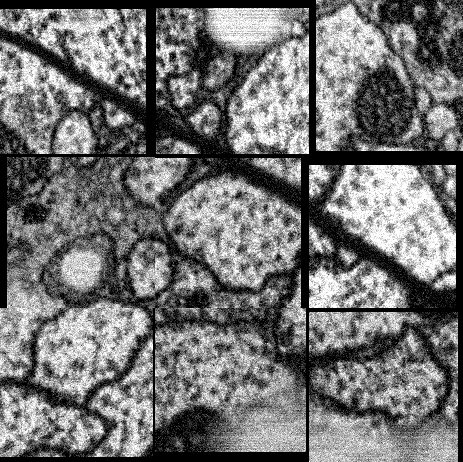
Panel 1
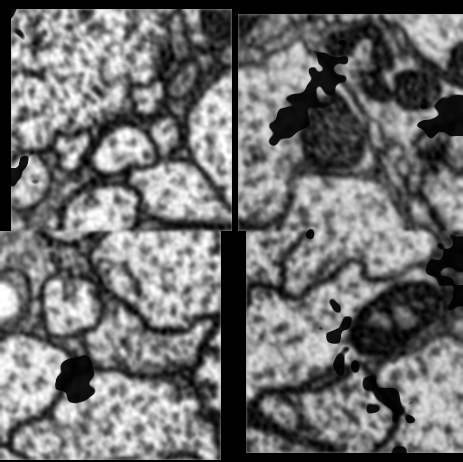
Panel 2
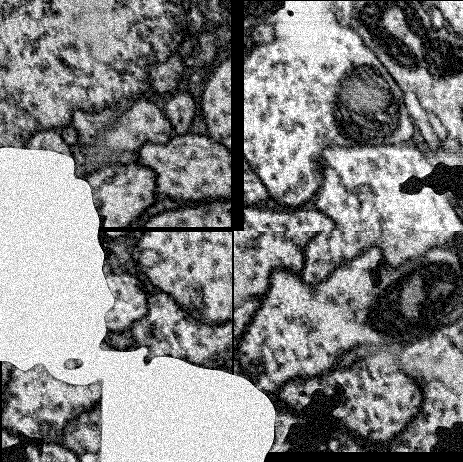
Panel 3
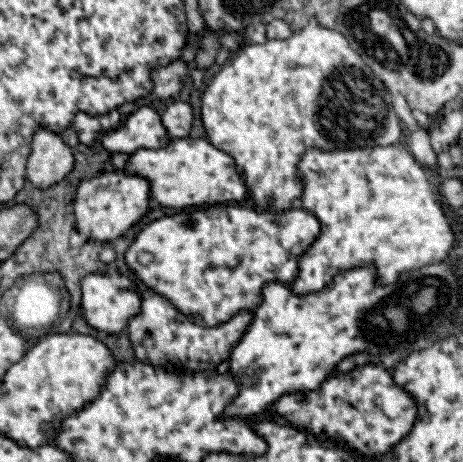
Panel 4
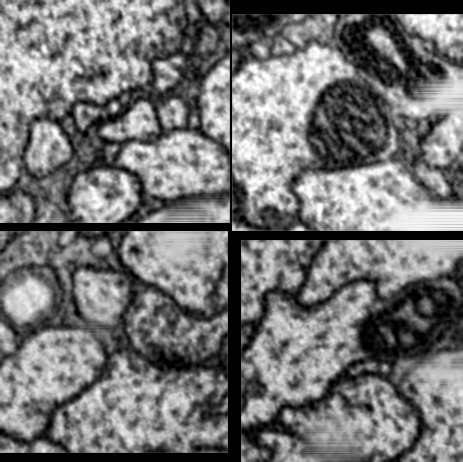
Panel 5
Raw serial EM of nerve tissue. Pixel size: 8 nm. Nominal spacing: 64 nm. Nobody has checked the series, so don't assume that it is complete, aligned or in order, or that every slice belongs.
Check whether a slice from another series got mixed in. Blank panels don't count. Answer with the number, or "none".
none

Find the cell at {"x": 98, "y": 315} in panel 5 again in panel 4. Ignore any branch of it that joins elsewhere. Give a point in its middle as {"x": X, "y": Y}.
{"x": 108, "y": 302}

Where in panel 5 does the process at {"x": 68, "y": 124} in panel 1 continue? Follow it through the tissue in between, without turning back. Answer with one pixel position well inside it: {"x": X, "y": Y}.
{"x": 49, "y": 149}

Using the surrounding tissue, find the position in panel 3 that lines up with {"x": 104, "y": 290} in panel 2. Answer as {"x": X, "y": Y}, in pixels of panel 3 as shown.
{"x": 153, "y": 282}

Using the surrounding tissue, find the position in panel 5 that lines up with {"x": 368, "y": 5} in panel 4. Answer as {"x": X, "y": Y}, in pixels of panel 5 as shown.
{"x": 368, "y": 19}

